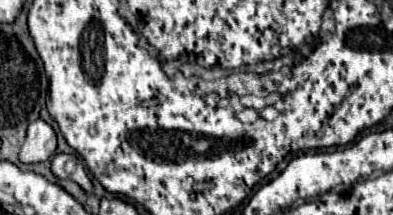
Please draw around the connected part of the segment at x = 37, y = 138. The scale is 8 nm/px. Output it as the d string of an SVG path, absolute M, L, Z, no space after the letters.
M37 119L27 129L27 139L19 149L19 161L25 165L47 161L55 155L57 135L45 121Z

